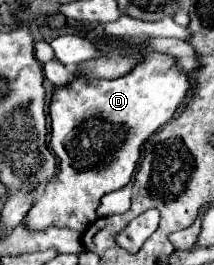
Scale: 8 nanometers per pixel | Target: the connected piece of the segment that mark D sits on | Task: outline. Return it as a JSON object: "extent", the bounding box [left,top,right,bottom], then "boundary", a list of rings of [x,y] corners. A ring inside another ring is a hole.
{"extent":[25,53,189,233],"boundary":[[[149,53],[145,61],[139,63],[129,75],[119,77],[115,81],[77,77],[67,87],[55,89],[49,105],[49,115],[51,115],[51,149],[59,159],[59,173],[57,181],[49,183],[45,187],[43,197],[31,207],[25,225],[33,231],[41,231],[55,225],[83,233],[97,219],[95,211],[99,207],[101,197],[115,189],[125,187],[131,181],[137,161],[141,157],[141,145],[175,115],[187,91],[189,91],[187,75],[177,67],[175,61],[171,61],[171,57],[161,53]]]}

